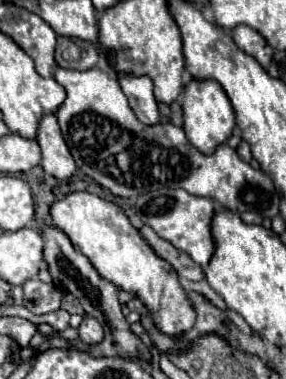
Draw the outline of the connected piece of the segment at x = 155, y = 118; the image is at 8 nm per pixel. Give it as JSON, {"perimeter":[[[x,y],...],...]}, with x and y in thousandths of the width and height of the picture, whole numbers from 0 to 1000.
{"perimeter":[[[430,195],[430,201],[416,201],[416,222],[423,222],[423,232],[451,264],[451,280],[479,301],[479,311],[514,332],[556,327],[563,306],[549,290],[549,264],[535,253],[528,206],[514,206],[514,201],[472,206],[472,201]]]}

